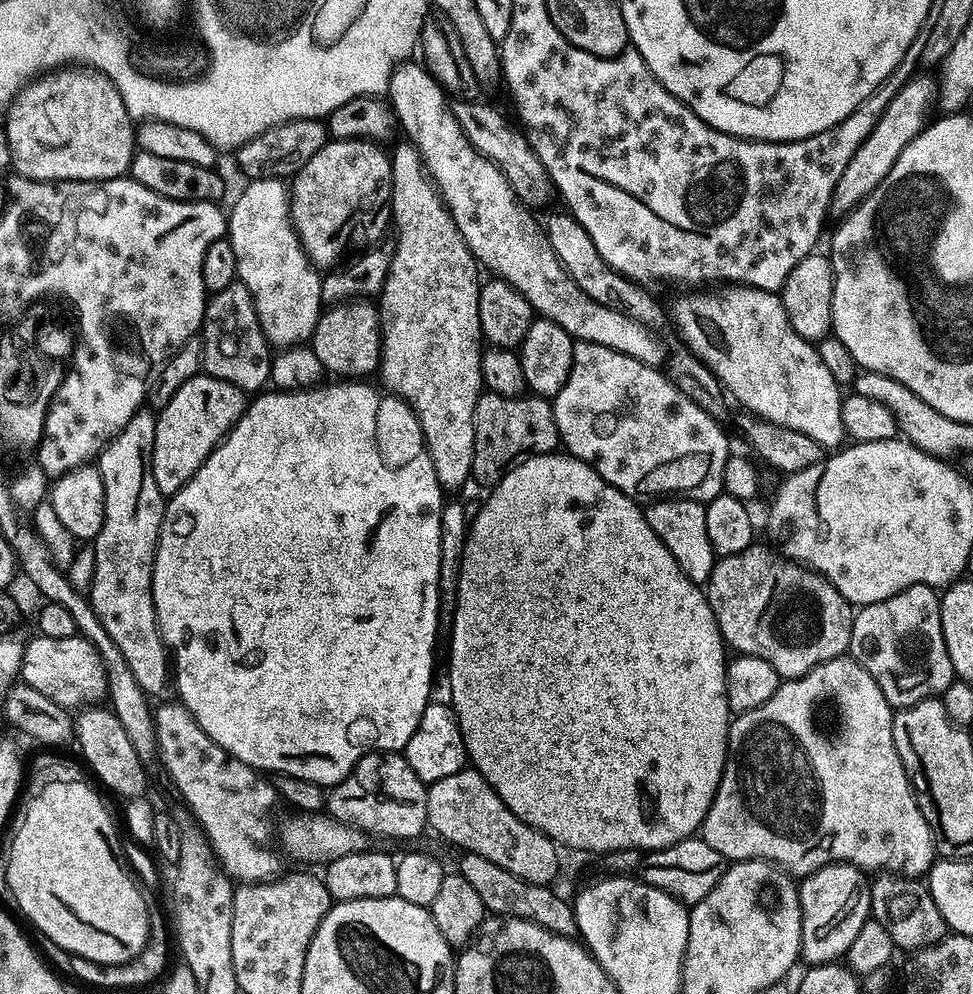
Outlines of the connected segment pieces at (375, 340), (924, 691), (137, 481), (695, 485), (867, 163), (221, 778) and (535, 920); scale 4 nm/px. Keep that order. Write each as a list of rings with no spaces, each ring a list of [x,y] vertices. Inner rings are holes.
[[[352,298],[329,308],[332,308],[329,312],[328,309],[321,311],[310,341],[325,373],[337,372],[335,375],[340,378],[364,378],[367,372],[375,373],[380,367],[380,314],[377,305],[368,298]]]
[[[912,584],[882,602],[863,605],[852,618],[848,652],[851,659],[862,665],[874,682],[878,682],[882,694],[896,710],[909,708],[919,700],[939,697],[954,679],[950,654],[942,638],[940,596],[930,584]]]
[[[141,407],[126,422],[122,431],[113,436],[98,452],[98,467],[104,487],[104,521],[102,530],[96,535],[96,569],[90,589],[90,603],[94,614],[102,622],[106,634],[122,650],[126,666],[138,678],[138,686],[149,694],[160,692],[170,684],[170,652],[164,649],[160,623],[156,620],[156,607],[152,601],[152,567],[156,557],[156,543],[160,537],[160,527],[164,517],[166,498],[158,490],[152,473],[152,451],[154,450],[154,430],[157,413],[151,407]]]
[[[575,341],[572,345],[572,365],[570,374],[566,378],[566,386],[562,386],[562,390],[551,401],[551,405],[556,425],[560,431],[560,444],[568,447],[565,448],[567,455],[586,462],[607,484],[614,486],[622,494],[633,498],[648,496],[647,498],[683,498],[707,502],[724,492],[723,470],[726,469],[730,449],[728,449],[728,440],[724,437],[723,430],[712,421],[715,419],[709,413],[700,409],[690,398],[686,398],[686,394],[679,392],[660,368],[651,368],[618,350],[610,350],[606,346],[598,346],[594,342]]]
[[[935,75],[916,76],[913,80],[906,81],[893,94],[892,101],[884,104],[884,113],[878,118],[874,130],[870,130],[866,142],[862,142],[862,146],[858,146],[854,158],[850,158],[850,166],[846,166],[846,170],[842,170],[842,178],[838,178],[838,186],[834,186],[832,191],[831,211],[833,213],[847,214],[851,212],[882,183],[886,174],[890,174],[898,154],[902,154],[902,150],[906,150],[908,143],[926,126],[924,115],[931,110],[932,104],[934,108],[937,100],[938,80]]]
[[[179,702],[158,706],[156,704],[152,729],[156,732],[154,752],[160,755],[160,764],[164,767],[165,774],[172,779],[177,794],[188,803],[193,818],[200,823],[199,831],[206,837],[215,863],[236,882],[263,882],[279,873],[280,860],[267,848],[268,815],[275,810],[276,804],[278,805],[275,783],[267,775],[234,758],[225,748],[214,743],[202,730],[202,726],[198,726],[187,708]]]
[[[461,851],[459,855],[458,875],[466,878],[466,882],[470,882],[470,886],[474,886],[474,891],[478,893],[478,898],[482,898],[485,909],[489,913],[497,912],[500,918],[528,920],[531,924],[542,925],[547,932],[555,932],[558,936],[572,938],[577,935],[573,905],[569,901],[567,904],[555,892],[555,887],[526,882],[522,878],[510,874],[510,870],[502,870],[502,866],[494,866],[494,862],[473,852]]]

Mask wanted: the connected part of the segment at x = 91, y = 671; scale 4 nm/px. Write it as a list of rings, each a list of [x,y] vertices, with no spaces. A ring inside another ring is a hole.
[[[36,634],[24,645],[19,679],[65,710],[75,709],[108,691],[104,663],[96,648],[82,635],[46,638]],[[73,707],[73,708],[72,708]]]

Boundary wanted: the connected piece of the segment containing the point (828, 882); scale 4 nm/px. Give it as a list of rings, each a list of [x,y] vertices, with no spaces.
[[[837,862],[827,864],[799,881],[800,894],[800,955],[808,966],[839,961],[854,942],[858,930],[872,910],[872,885],[865,869],[855,864]]]

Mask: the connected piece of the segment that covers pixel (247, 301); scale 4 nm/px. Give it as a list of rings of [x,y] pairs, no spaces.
[[[237,282],[226,286],[226,290],[211,293],[204,306],[202,339],[202,368],[207,375],[230,382],[246,394],[259,393],[265,387],[263,384],[269,383],[273,353],[268,352],[270,342],[264,337],[258,314],[254,310],[252,295],[245,284]]]

